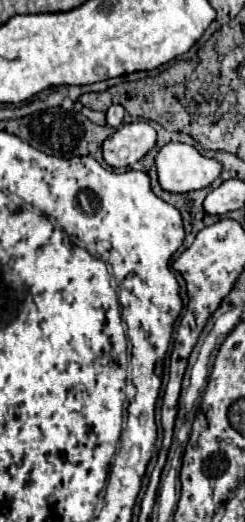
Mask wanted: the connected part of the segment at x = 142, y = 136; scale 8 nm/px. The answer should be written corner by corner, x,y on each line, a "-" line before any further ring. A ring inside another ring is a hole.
149,122
123,124
103,142
103,158
113,168
125,168
141,160
155,146
155,130

